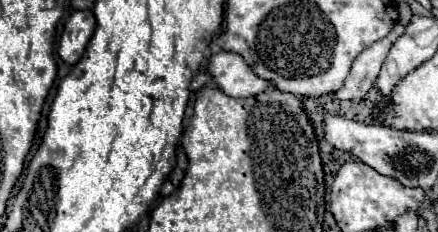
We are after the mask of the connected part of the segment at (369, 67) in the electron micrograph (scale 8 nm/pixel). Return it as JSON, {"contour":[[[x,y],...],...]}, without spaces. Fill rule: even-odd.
{"contour":[[[394,24],[390,34],[378,42],[374,42],[370,48],[366,48],[352,64],[352,70],[344,82],[344,86],[336,92],[336,98],[340,100],[352,100],[352,98],[362,98],[372,86],[376,76],[380,74],[380,66],[396,42],[396,38],[404,32],[404,26]]]}

